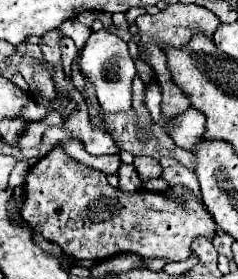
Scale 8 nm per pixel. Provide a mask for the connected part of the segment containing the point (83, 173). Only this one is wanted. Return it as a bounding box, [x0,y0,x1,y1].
[20,147,216,261]

